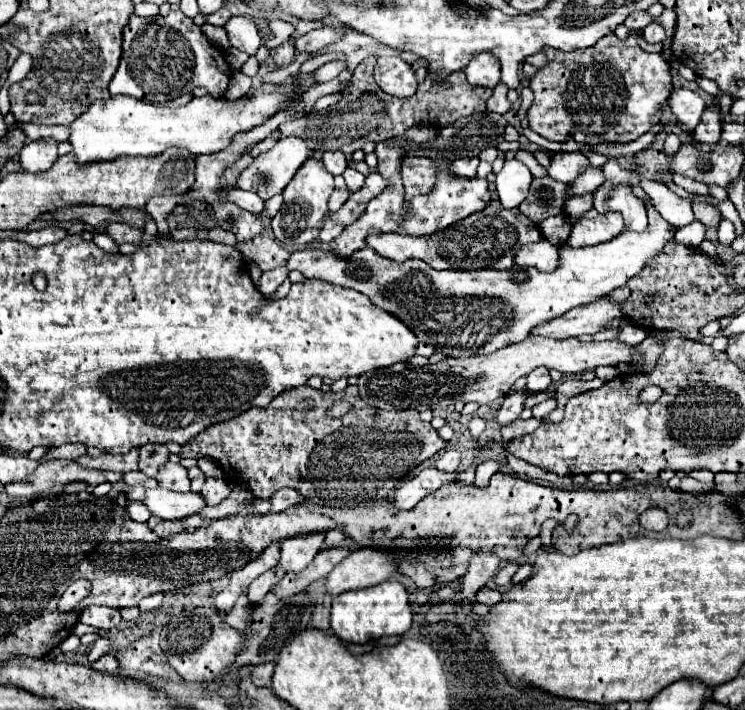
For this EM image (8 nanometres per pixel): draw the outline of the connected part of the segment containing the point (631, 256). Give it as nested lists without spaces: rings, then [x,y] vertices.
[[[645,203],[648,212],[648,225],[645,231],[635,233],[625,229],[611,241],[593,245],[593,247],[579,247],[573,249],[569,245],[563,245],[559,249],[559,269],[553,273],[541,273],[531,267],[511,267],[509,271],[497,271],[497,269],[477,269],[477,271],[437,271],[429,267],[421,259],[409,259],[403,263],[391,261],[387,257],[381,257],[371,247],[359,249],[359,253],[353,253],[351,257],[337,257],[331,251],[323,251],[319,247],[307,247],[301,251],[291,253],[285,267],[301,271],[309,279],[323,279],[327,283],[349,287],[355,291],[361,291],[371,299],[373,305],[379,309],[385,309],[387,313],[395,315],[399,321],[403,321],[421,343],[443,343],[443,353],[449,357],[469,357],[475,353],[491,353],[495,349],[501,349],[503,345],[519,343],[525,337],[529,337],[531,329],[553,321],[567,313],[569,309],[577,305],[585,305],[595,301],[595,297],[609,295],[613,289],[623,287],[631,277],[635,277],[647,263],[655,259],[655,255],[667,245],[667,241],[673,239],[675,227],[661,217],[657,209],[653,209],[650,203]]]

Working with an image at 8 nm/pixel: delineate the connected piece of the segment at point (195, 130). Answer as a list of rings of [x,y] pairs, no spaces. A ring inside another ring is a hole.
[[[263,83],[259,85],[255,91],[251,91],[249,95],[237,99],[235,103],[223,101],[223,99],[215,99],[211,95],[207,97],[195,97],[191,103],[183,105],[183,107],[165,107],[165,105],[157,105],[157,103],[149,103],[149,101],[141,101],[135,99],[131,95],[113,95],[105,101],[93,101],[89,105],[89,109],[85,113],[81,113],[71,125],[69,125],[69,143],[73,145],[73,155],[79,167],[85,167],[89,163],[95,161],[111,161],[123,155],[131,155],[131,157],[149,157],[149,155],[159,155],[169,147],[185,147],[189,149],[193,155],[201,155],[201,153],[217,153],[223,151],[231,137],[239,131],[249,131],[255,125],[259,125],[263,119],[271,117],[273,113],[277,113],[283,105],[283,95],[279,89],[275,89],[275,85]]]

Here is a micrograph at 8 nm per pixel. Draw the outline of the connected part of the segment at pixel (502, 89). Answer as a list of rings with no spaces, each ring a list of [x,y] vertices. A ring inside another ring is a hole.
[[[499,83],[493,89],[493,95],[487,99],[487,111],[497,111],[497,113],[507,113],[511,109],[511,103],[507,101],[507,87]]]

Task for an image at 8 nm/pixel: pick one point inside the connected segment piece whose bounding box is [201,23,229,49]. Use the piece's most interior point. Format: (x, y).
(217, 34)

